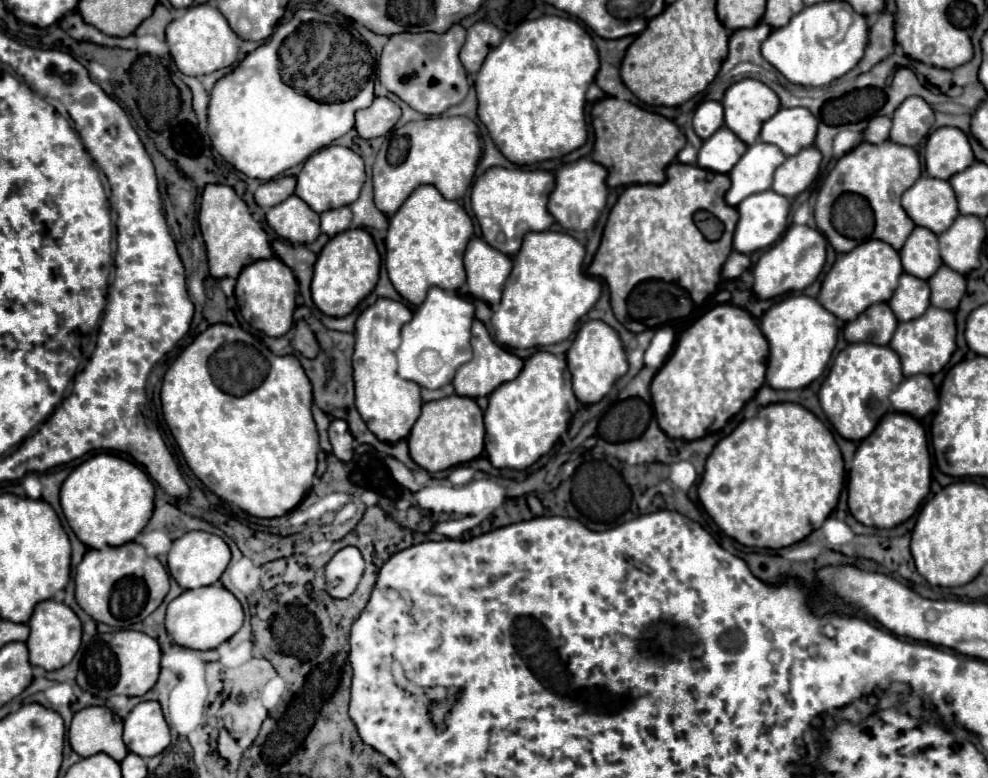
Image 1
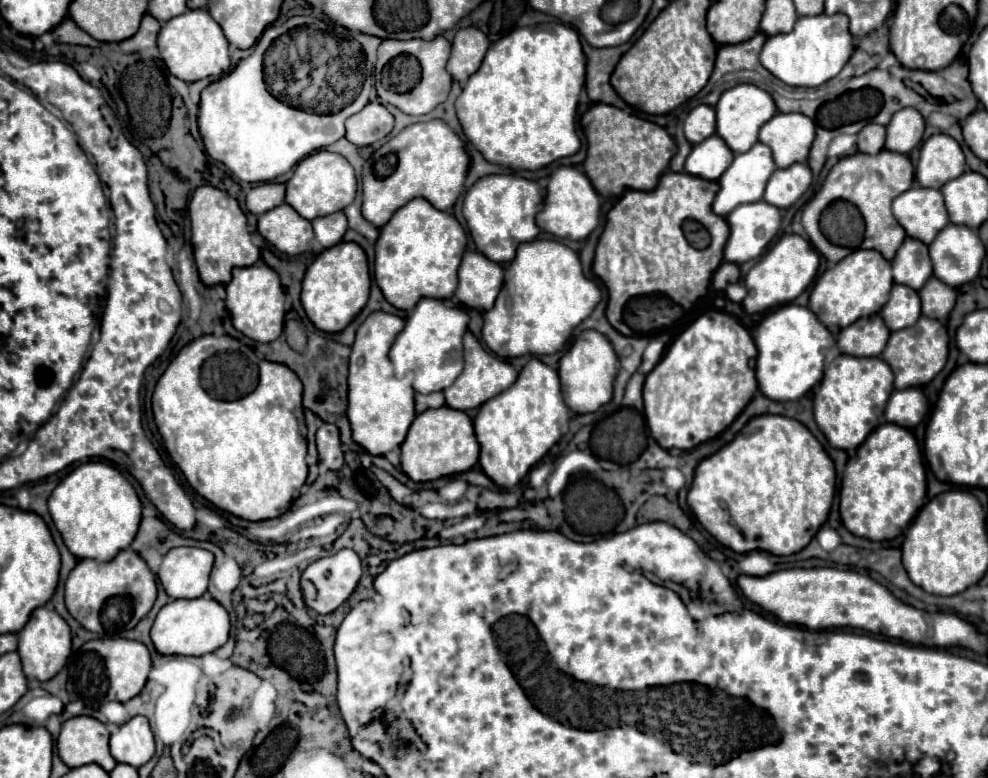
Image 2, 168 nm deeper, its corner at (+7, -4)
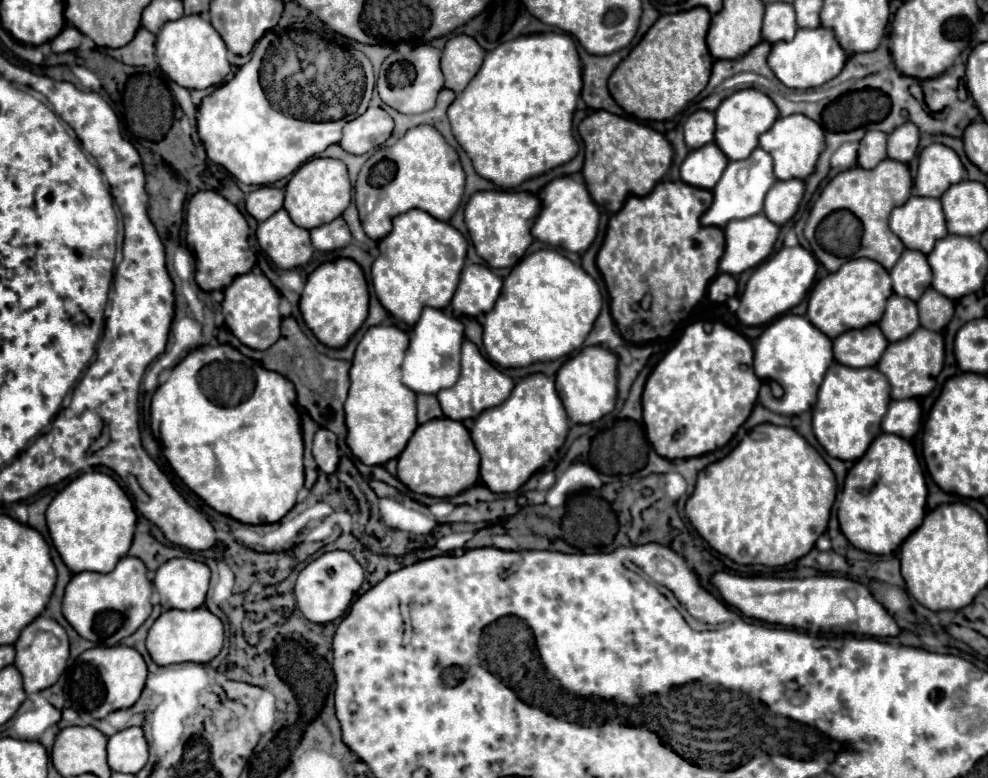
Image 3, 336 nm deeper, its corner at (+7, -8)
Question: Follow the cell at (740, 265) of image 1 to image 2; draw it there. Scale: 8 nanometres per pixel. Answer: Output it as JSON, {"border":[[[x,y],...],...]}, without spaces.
{"border":[[[722,262],[712,276],[712,286],[716,290],[724,290],[728,284],[734,284],[734,282],[740,282],[740,268],[736,264]]]}

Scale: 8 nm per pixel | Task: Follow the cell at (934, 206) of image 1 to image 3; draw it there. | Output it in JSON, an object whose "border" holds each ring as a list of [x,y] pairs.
{"border":[[[910,196],[902,206],[896,206],[890,216],[890,228],[904,242],[906,248],[920,250],[924,254],[928,254],[934,248],[936,240],[940,240],[948,234],[944,212],[940,208],[940,200],[938,198],[924,198],[924,196]]]}

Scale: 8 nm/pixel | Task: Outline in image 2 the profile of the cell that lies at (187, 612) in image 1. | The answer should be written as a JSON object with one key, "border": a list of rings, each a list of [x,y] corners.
{"border":[[[200,596],[194,600],[172,600],[168,602],[156,616],[150,638],[154,648],[160,654],[188,654],[188,656],[204,656],[226,644],[230,634],[230,616],[228,612],[210,596]]]}

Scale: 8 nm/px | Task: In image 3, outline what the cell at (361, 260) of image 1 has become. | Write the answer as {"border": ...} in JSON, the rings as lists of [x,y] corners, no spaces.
{"border":[[[338,258],[320,264],[306,280],[300,296],[300,312],[306,326],[322,344],[342,348],[368,316],[368,284],[358,262],[352,258]]]}

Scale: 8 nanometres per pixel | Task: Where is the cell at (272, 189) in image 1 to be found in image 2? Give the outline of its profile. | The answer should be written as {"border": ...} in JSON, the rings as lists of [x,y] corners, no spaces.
{"border":[[[260,184],[246,194],[246,208],[252,214],[264,214],[284,202],[284,184]]]}

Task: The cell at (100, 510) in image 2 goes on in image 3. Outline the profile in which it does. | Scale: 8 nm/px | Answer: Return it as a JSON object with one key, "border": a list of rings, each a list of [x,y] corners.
{"border":[[[84,472],[74,478],[46,510],[48,530],[64,564],[72,572],[112,572],[116,562],[128,554],[136,528],[136,510],[120,484],[102,472]]]}

